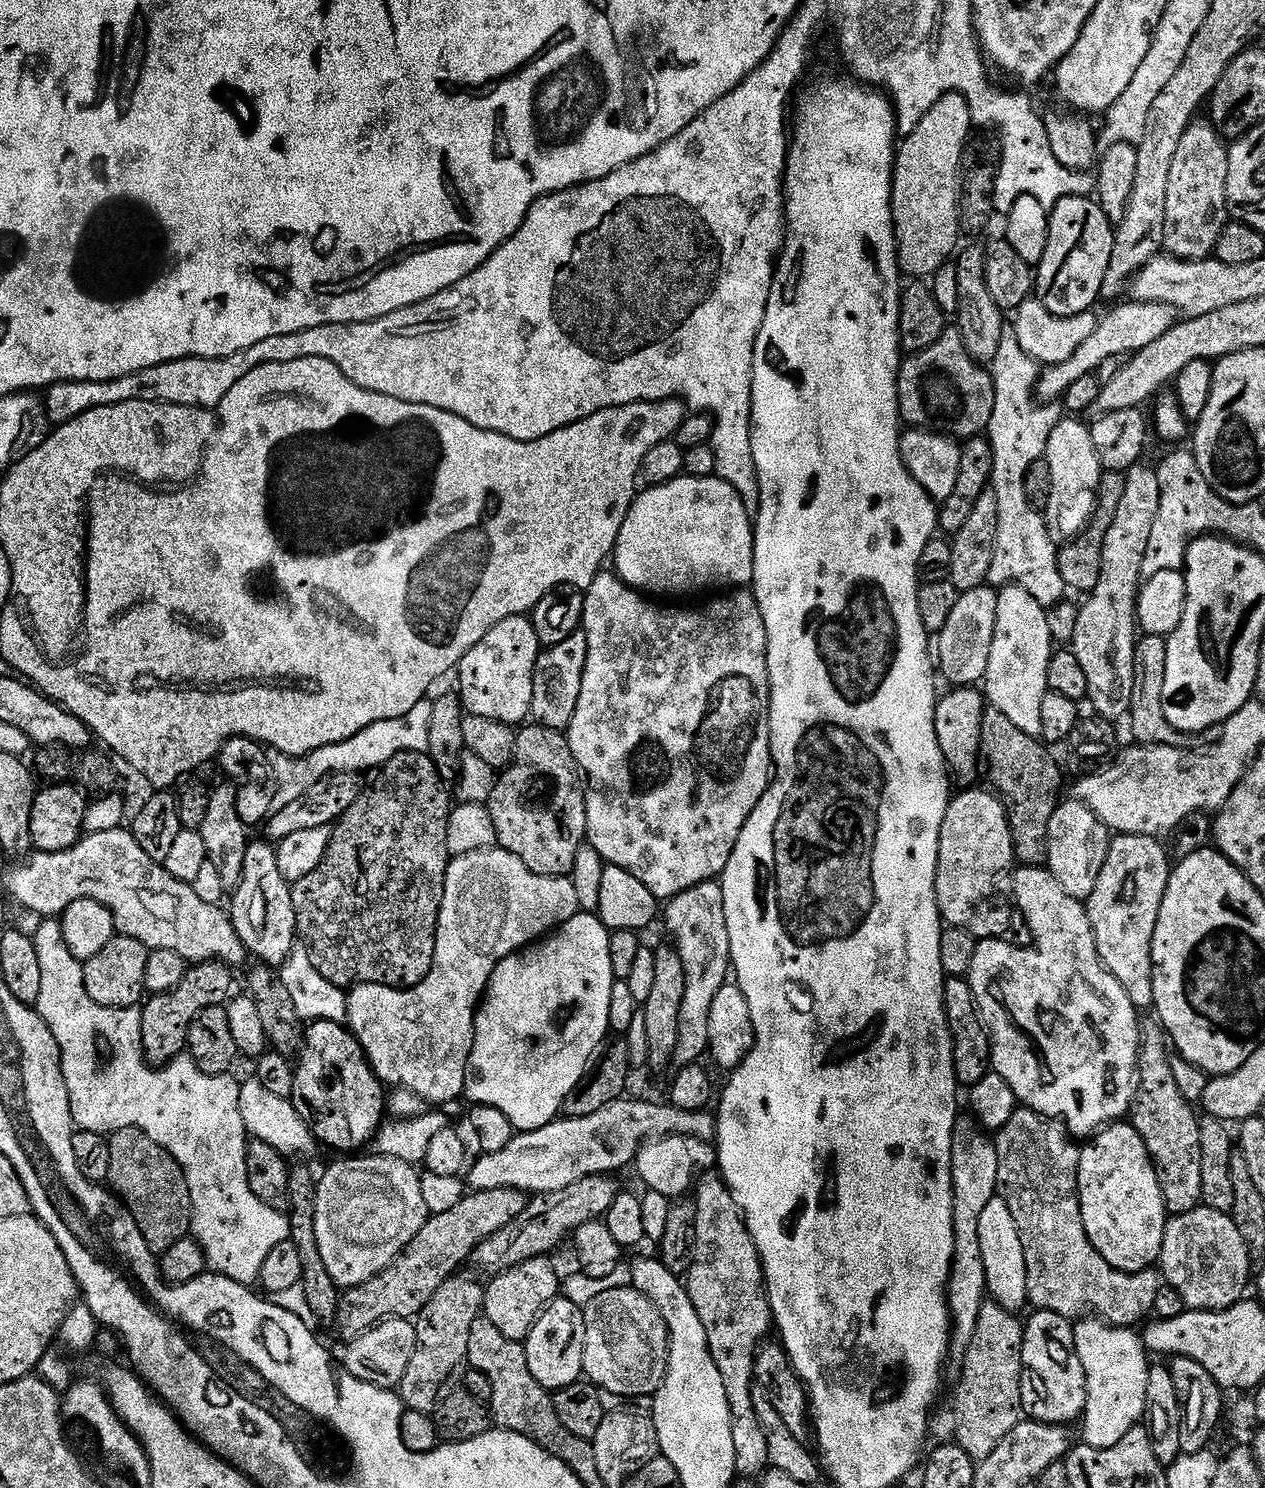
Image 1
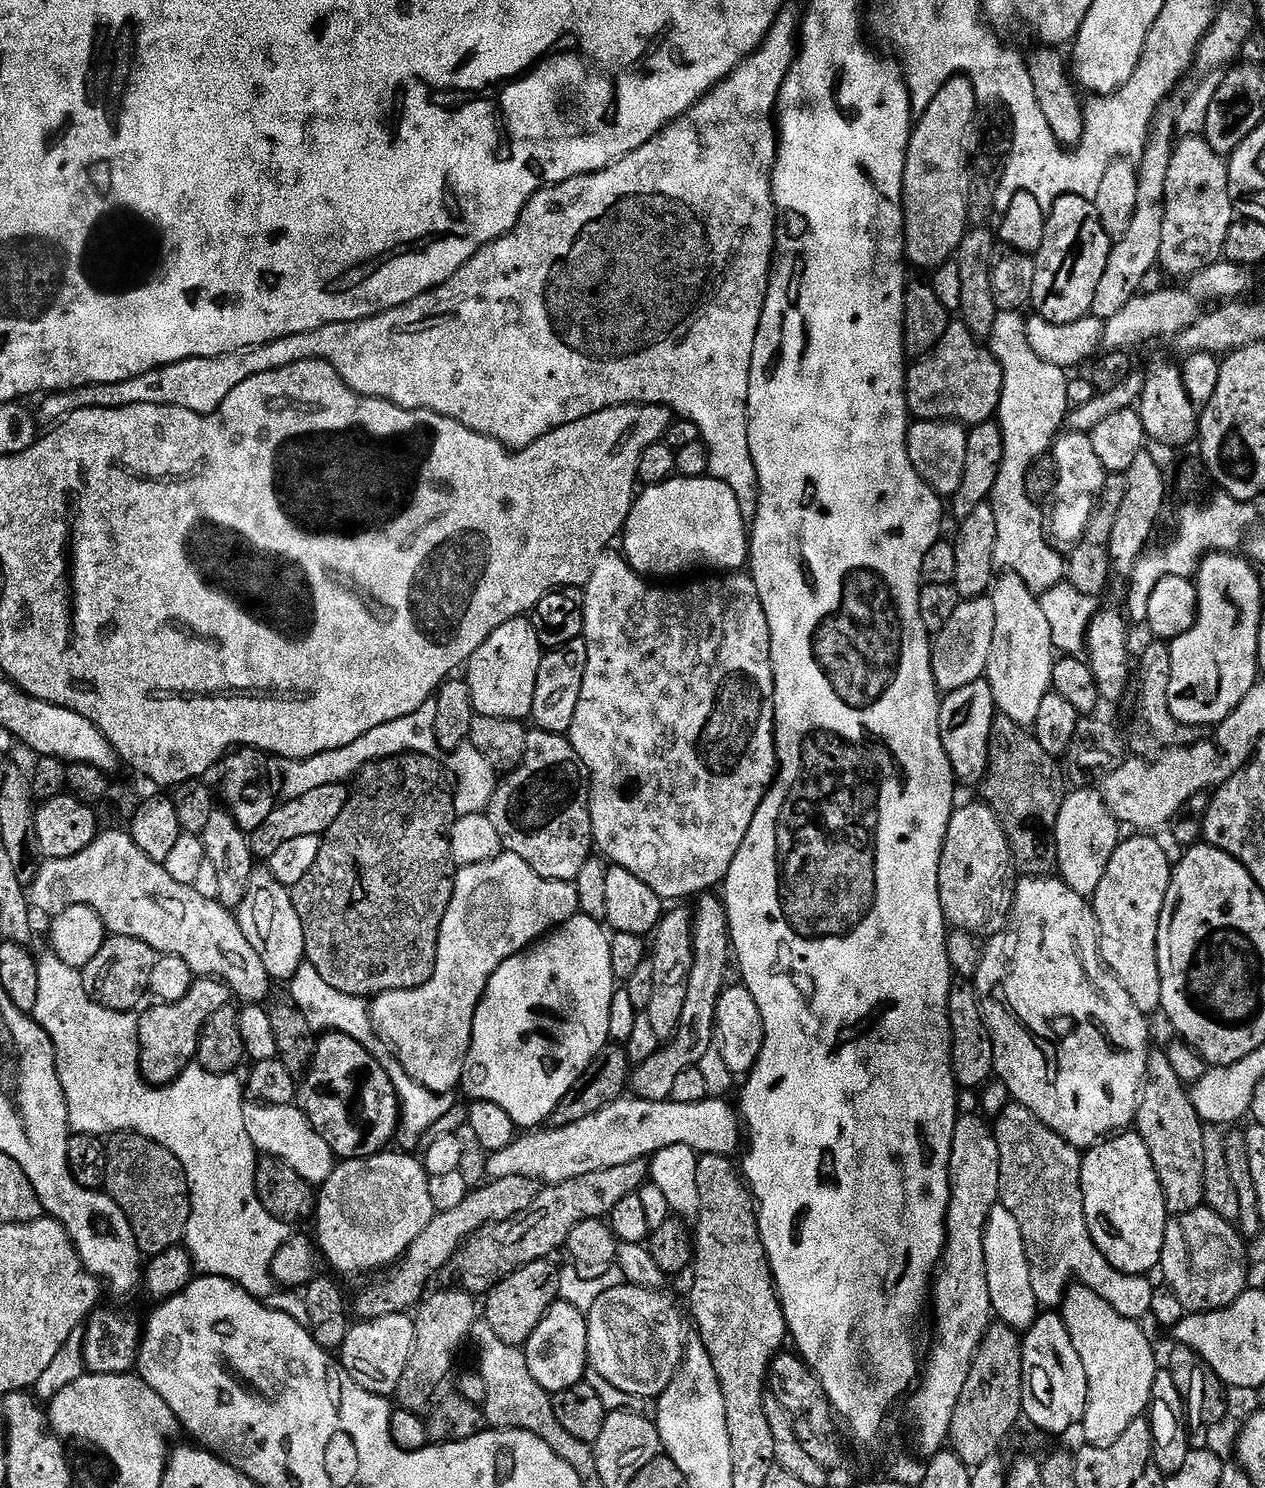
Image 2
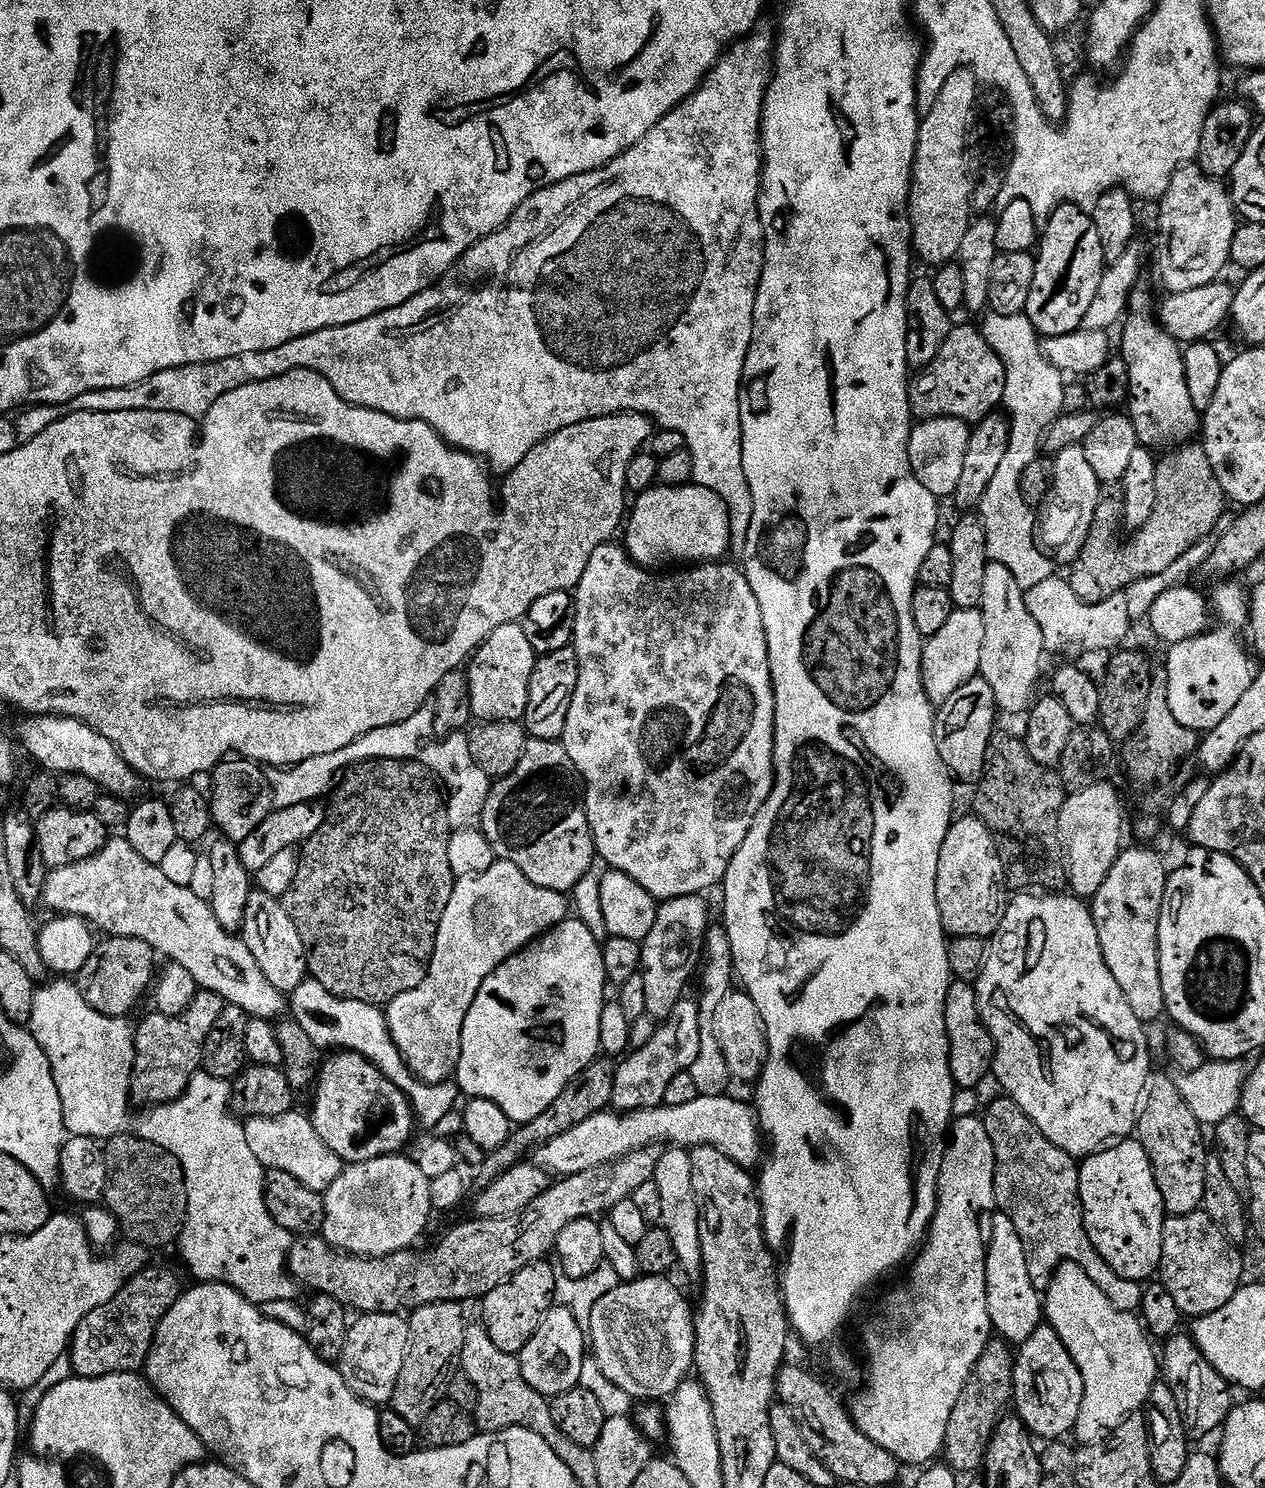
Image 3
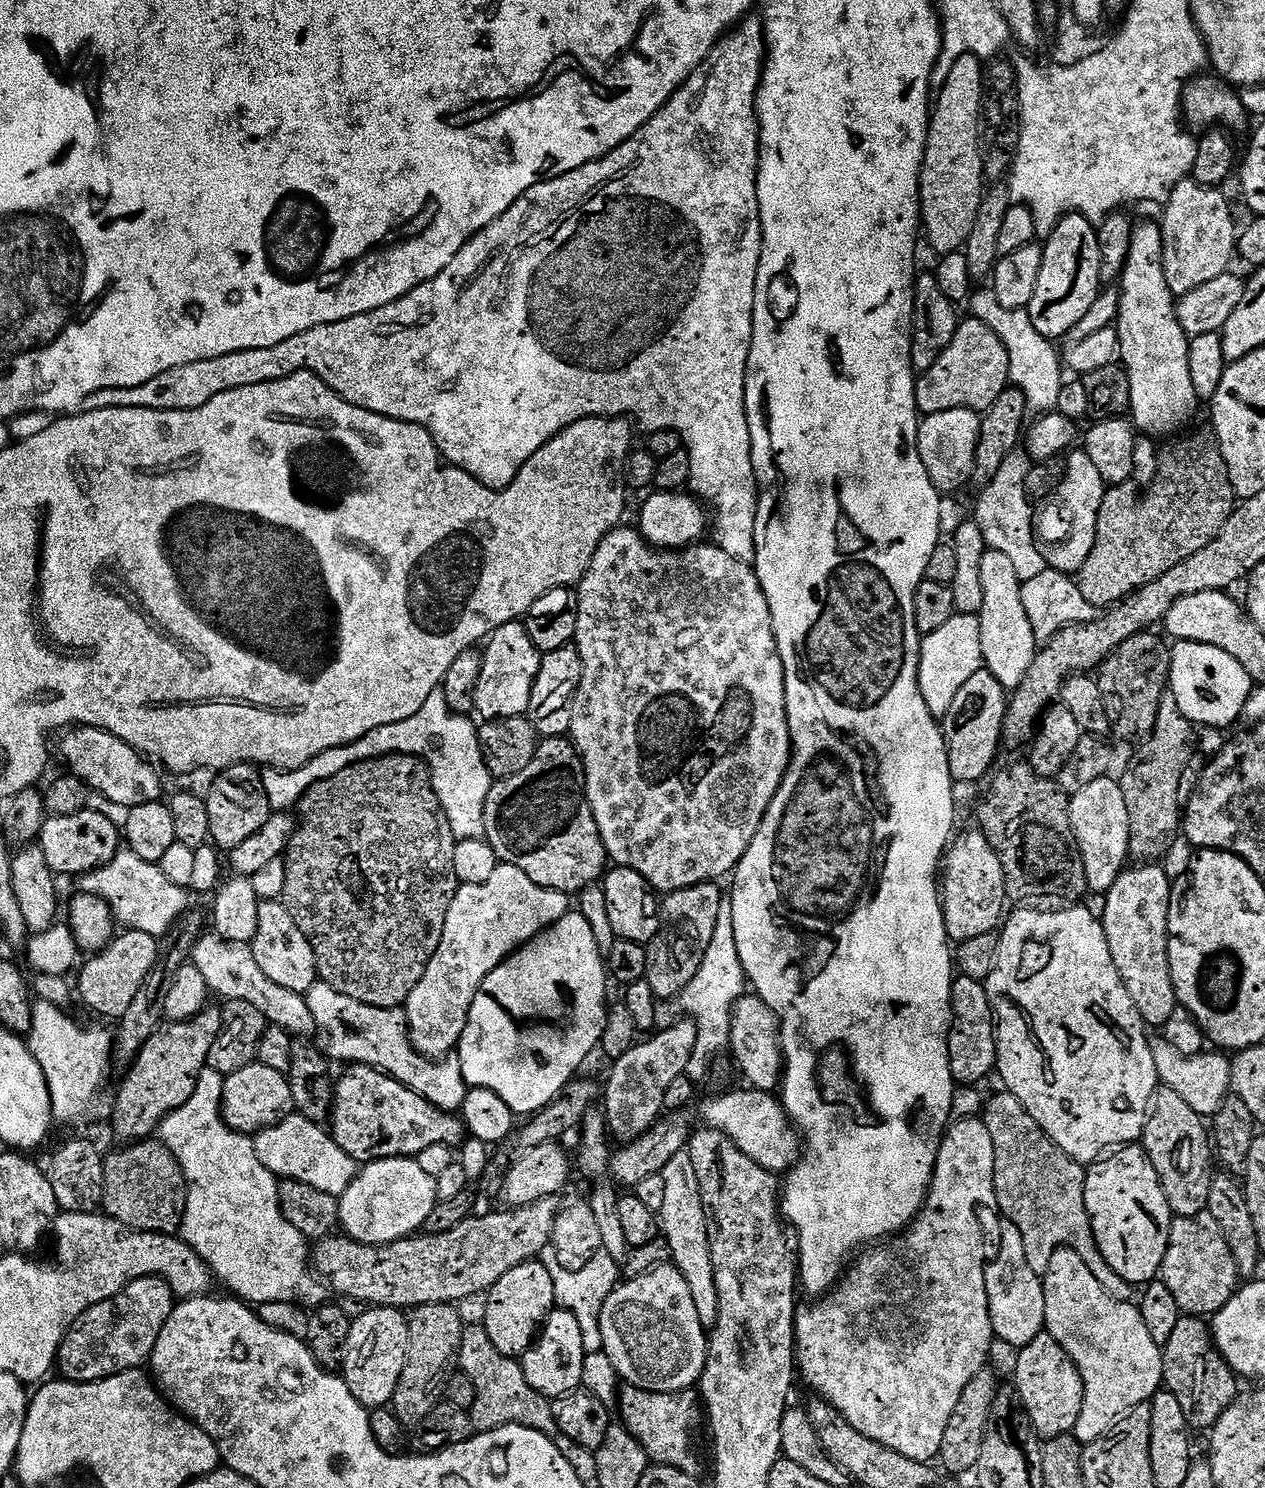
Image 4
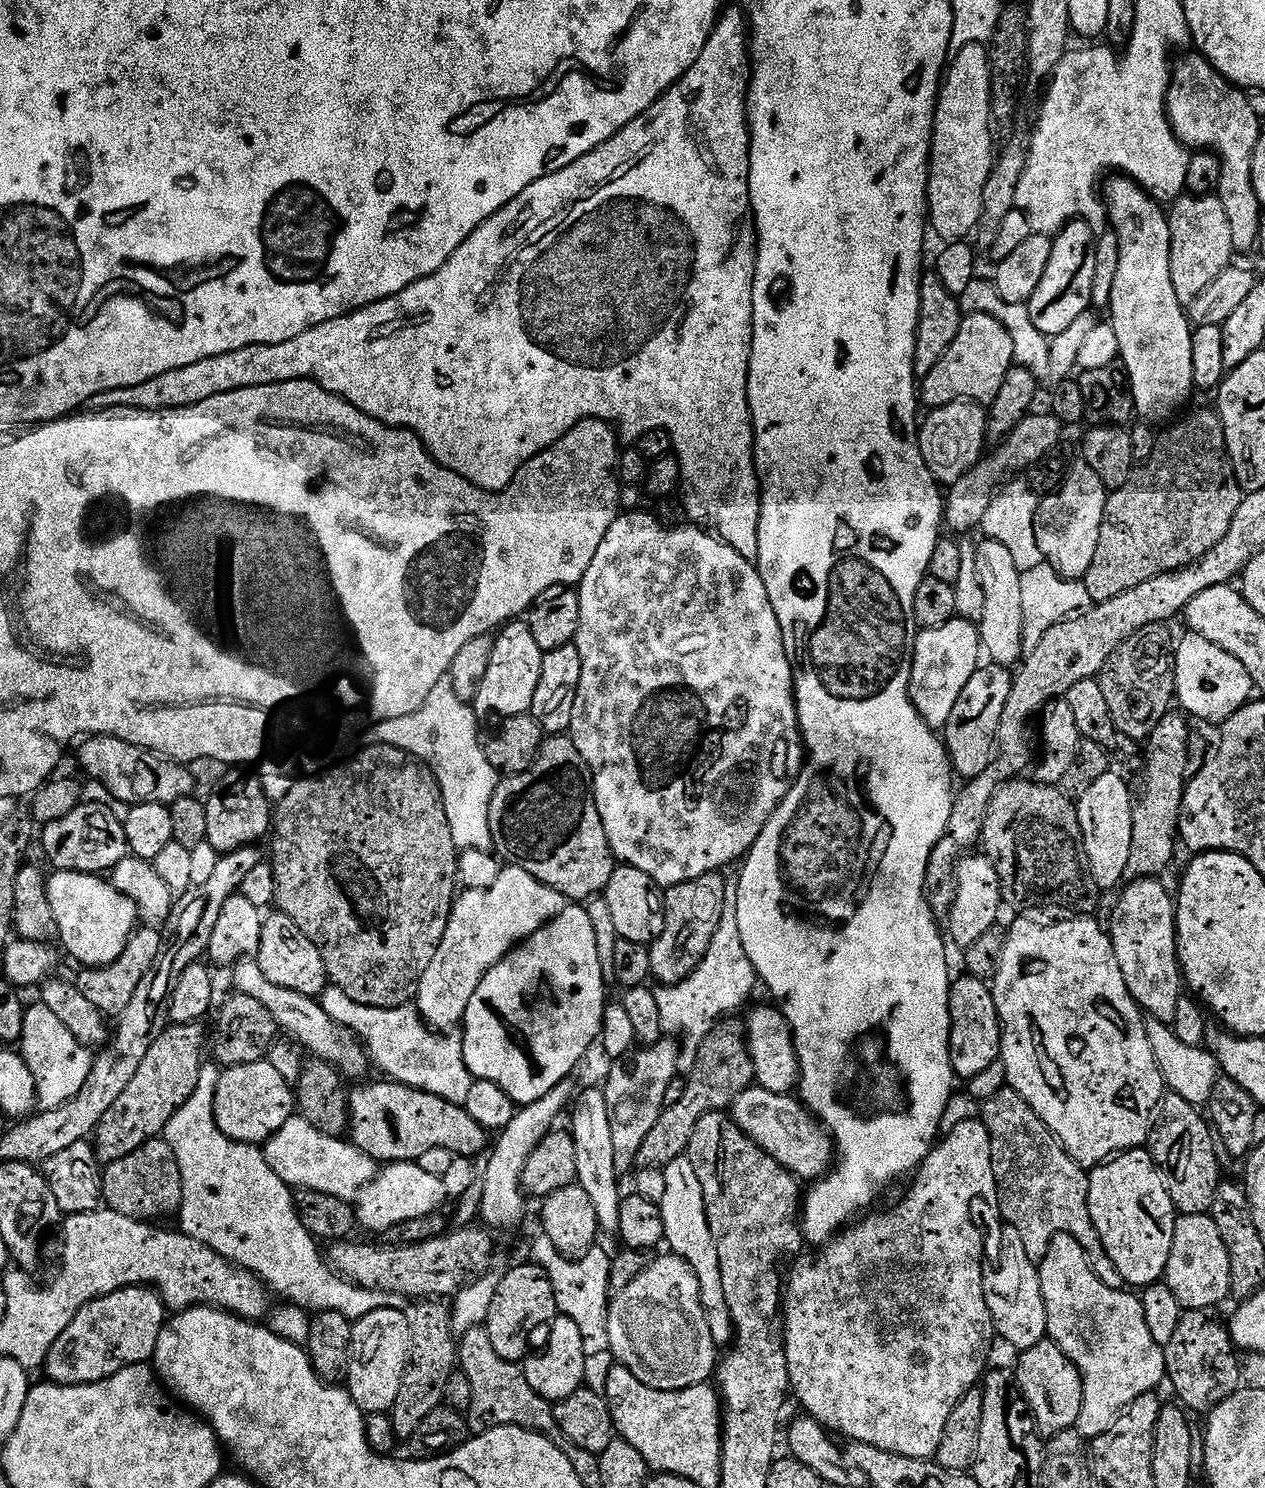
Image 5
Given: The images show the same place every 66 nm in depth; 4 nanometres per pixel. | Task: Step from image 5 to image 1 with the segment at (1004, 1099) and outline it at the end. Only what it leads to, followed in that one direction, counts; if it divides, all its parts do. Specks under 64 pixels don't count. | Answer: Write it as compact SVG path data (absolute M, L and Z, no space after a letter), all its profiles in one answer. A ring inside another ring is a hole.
M1017 1107L1016 1112L1010 1114L1009 1121L995 1133L996 1149L998 1150L998 1196L1010 1206L1010 1214L1014 1214L1014 1222L1020 1231L1022 1238L1022 1250L1026 1258L1026 1282L1028 1283L1028 1299L1037 1309L1061 1314L1072 1314L1075 1308L1093 1308L1093 1313L1099 1314L1105 1321L1114 1326L1136 1326L1147 1312L1151 1313L1156 1307L1156 1299L1162 1291L1162 1276L1156 1270L1141 1270L1139 1272L1122 1272L1119 1268L1111 1268L1098 1254L1098 1250L1090 1242L1090 1238L1084 1229L1082 1222L1082 1210L1080 1209L1080 1191L1078 1190L1078 1170L1080 1169L1081 1145L1070 1135L1067 1127L1061 1121L1051 1120L1043 1116L1041 1112L1035 1112L1032 1108Z

